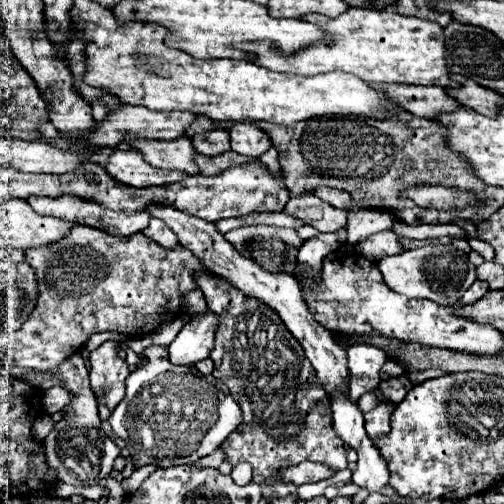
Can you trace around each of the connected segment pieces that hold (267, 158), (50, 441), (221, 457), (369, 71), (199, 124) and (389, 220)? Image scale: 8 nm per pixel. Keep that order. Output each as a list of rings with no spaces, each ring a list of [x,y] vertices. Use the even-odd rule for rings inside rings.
[[[273,146],[261,155],[260,159],[273,174],[279,174],[279,172],[281,172],[280,164],[278,162],[278,152]]]
[[[81,354],[71,356],[67,364],[61,368],[61,386],[67,388],[73,398],[67,404],[65,416],[53,426],[49,436],[43,440],[47,466],[55,472],[57,480],[71,486],[97,486],[101,484],[109,472],[113,470],[113,460],[119,456],[119,446],[107,438],[101,428],[101,420],[97,414],[97,400],[89,388],[89,372],[85,368],[85,358]]]
[[[217,448],[211,456],[205,456],[205,458],[201,458],[201,460],[197,460],[195,462],[195,466],[213,466],[213,468],[217,468],[221,462],[225,462],[227,458],[225,458],[225,452],[221,450],[221,448]]]
[[[349,8],[337,18],[327,18],[319,14],[305,16],[307,22],[315,22],[323,30],[333,30],[335,42],[331,46],[325,44],[313,44],[307,52],[299,52],[299,56],[279,56],[279,52],[271,52],[267,44],[251,44],[251,52],[259,52],[259,60],[255,64],[261,64],[273,72],[287,72],[287,74],[301,74],[301,76],[313,76],[313,74],[327,74],[327,72],[349,72],[359,76],[365,82],[401,82],[401,84],[421,84],[421,86],[443,86],[443,88],[455,88],[455,80],[451,80],[451,66],[447,64],[447,50],[445,50],[445,34],[443,28],[437,22],[415,18],[415,16],[403,16],[395,10],[371,10],[371,8]]]
[[[197,116],[195,118],[195,124],[191,124],[191,128],[187,130],[187,136],[191,138],[193,134],[199,134],[199,132],[209,132],[209,130],[217,130],[217,122],[207,118],[207,116]]]
[[[351,212],[351,220],[347,224],[347,244],[355,246],[365,236],[391,230],[395,222],[399,220],[391,212]]]

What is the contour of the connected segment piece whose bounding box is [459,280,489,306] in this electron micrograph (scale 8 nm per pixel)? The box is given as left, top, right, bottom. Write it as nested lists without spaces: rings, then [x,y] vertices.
[[[475,280],[475,282],[471,284],[471,288],[469,288],[469,290],[463,294],[463,298],[459,300],[459,306],[467,306],[467,304],[477,302],[479,298],[483,298],[483,296],[487,294],[487,290],[489,290],[489,284],[487,284],[487,282]]]

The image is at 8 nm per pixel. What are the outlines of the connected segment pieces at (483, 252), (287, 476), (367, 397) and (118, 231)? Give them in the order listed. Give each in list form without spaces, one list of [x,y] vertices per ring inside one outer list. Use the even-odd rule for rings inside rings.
[[[473,237],[468,238],[468,243],[471,246],[471,248],[478,252],[486,261],[493,260],[495,252],[493,247],[489,243],[479,238]]]
[[[301,462],[301,464],[295,464],[295,466],[287,466],[287,468],[281,468],[279,470],[279,476],[283,482],[289,482],[289,484],[295,484],[295,486],[301,486],[305,482],[319,482],[319,480],[325,480],[329,476],[333,476],[335,470],[323,466],[323,464],[315,464],[315,462]]]
[[[367,392],[363,394],[359,400],[358,400],[358,405],[360,410],[363,413],[366,413],[375,407],[377,407],[379,404],[379,401],[377,400],[376,396],[372,392]]]
[[[63,194],[63,196],[57,196],[57,198],[49,198],[49,196],[41,196],[41,198],[29,198],[27,200],[31,204],[31,208],[39,214],[45,214],[45,216],[55,216],[55,218],[63,218],[63,220],[69,220],[73,224],[85,224],[85,226],[93,226],[93,228],[99,228],[107,234],[113,234],[113,236],[131,236],[131,234],[137,234],[141,232],[143,228],[147,228],[149,224],[149,218],[147,212],[133,212],[133,214],[127,214],[127,212],[117,212],[117,210],[111,210],[111,208],[105,208],[103,204],[99,202],[93,202],[93,200],[85,200],[85,198],[79,198],[79,196],[69,196],[69,194]]]

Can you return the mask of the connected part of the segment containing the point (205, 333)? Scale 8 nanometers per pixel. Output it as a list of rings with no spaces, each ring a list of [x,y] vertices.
[[[211,310],[195,316],[181,328],[177,338],[169,344],[169,362],[181,366],[195,366],[205,360],[213,348],[215,314]]]

